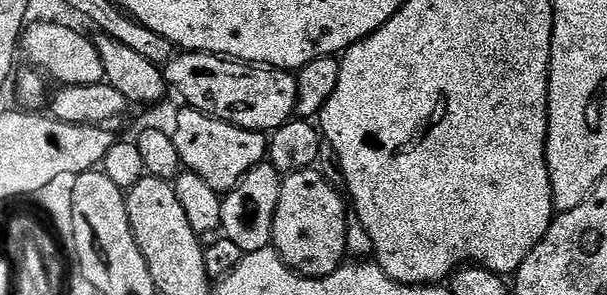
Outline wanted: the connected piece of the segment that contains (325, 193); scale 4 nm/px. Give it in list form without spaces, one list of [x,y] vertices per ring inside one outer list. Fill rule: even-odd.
[[[318,169],[297,171],[283,178],[280,201],[276,205],[272,246],[278,256],[297,275],[303,275],[305,279],[319,279],[320,277],[328,277],[336,268],[343,266],[344,260],[347,258],[347,256],[345,257],[346,211],[348,215],[348,207],[344,199],[343,203],[341,197],[338,196],[337,189],[318,172]]]

